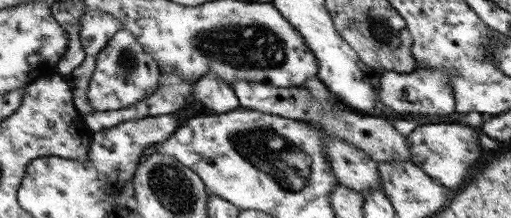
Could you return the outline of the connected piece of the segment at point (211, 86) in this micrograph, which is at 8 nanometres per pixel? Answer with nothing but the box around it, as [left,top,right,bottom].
[192,72,239,114]

